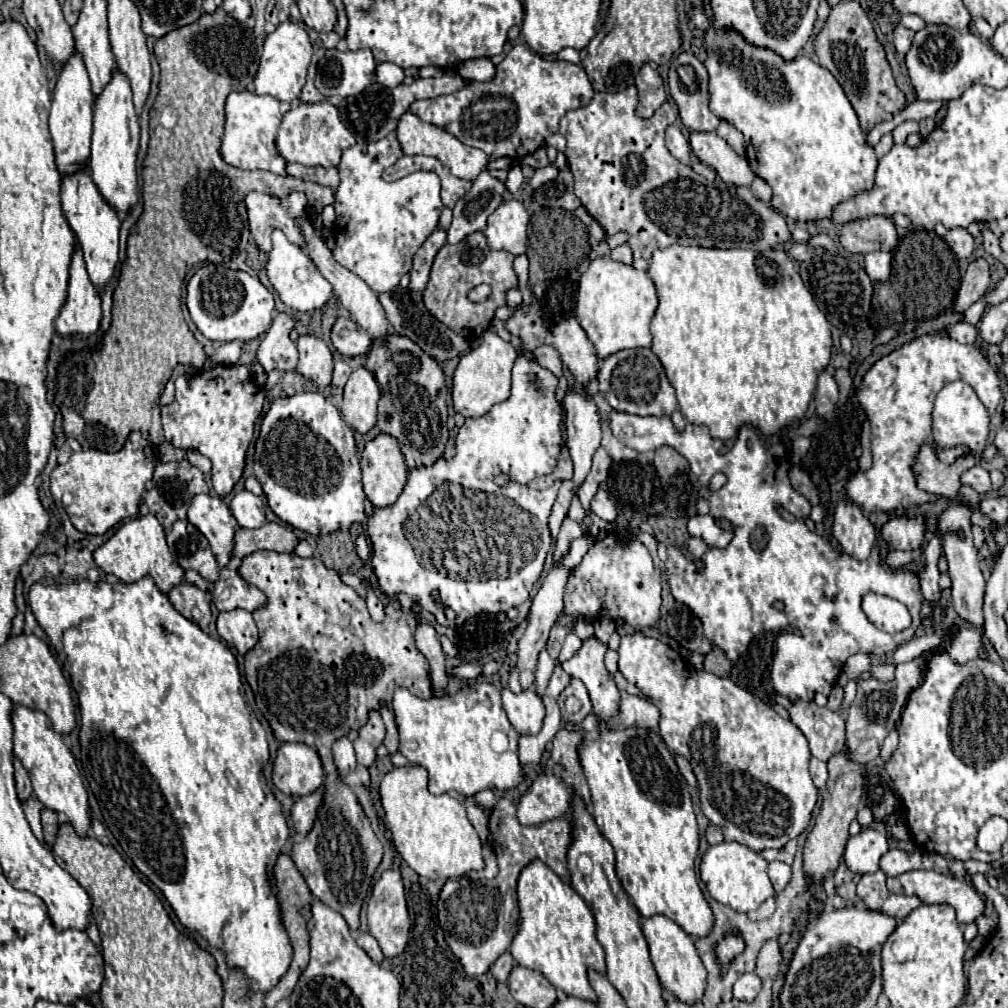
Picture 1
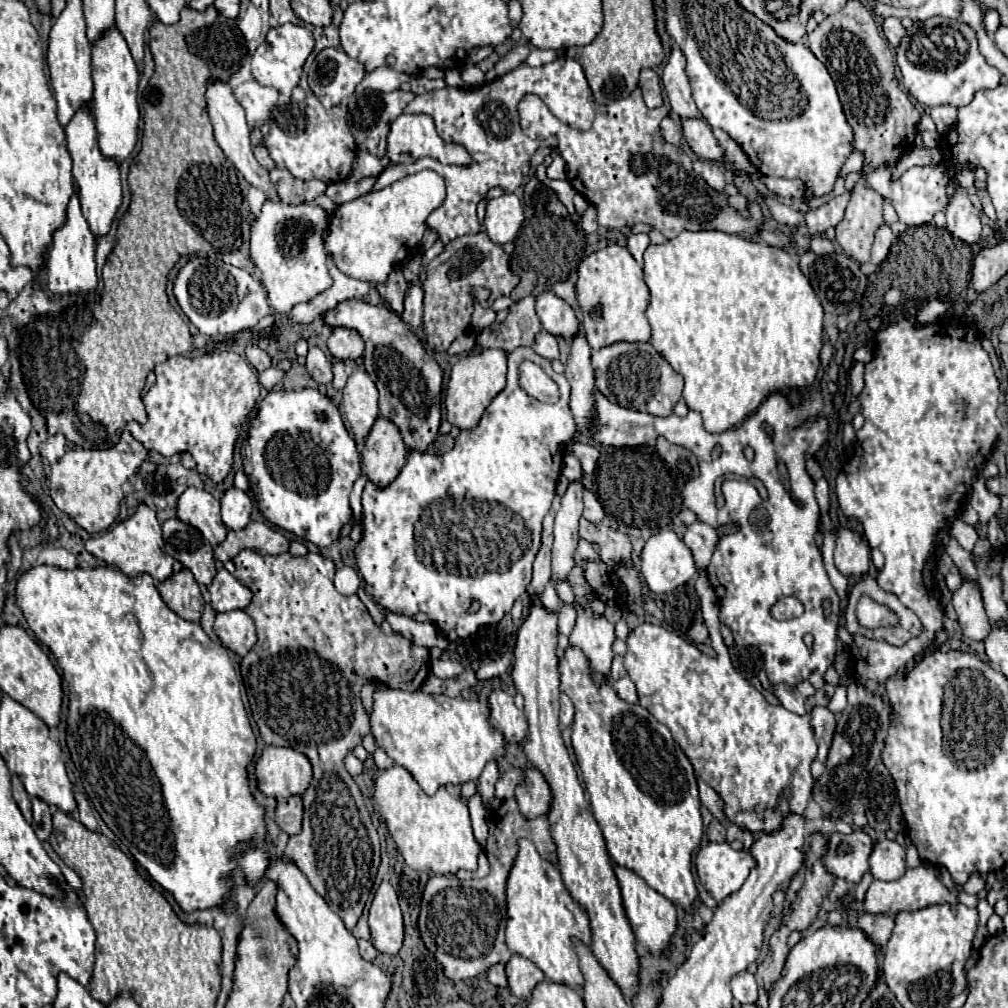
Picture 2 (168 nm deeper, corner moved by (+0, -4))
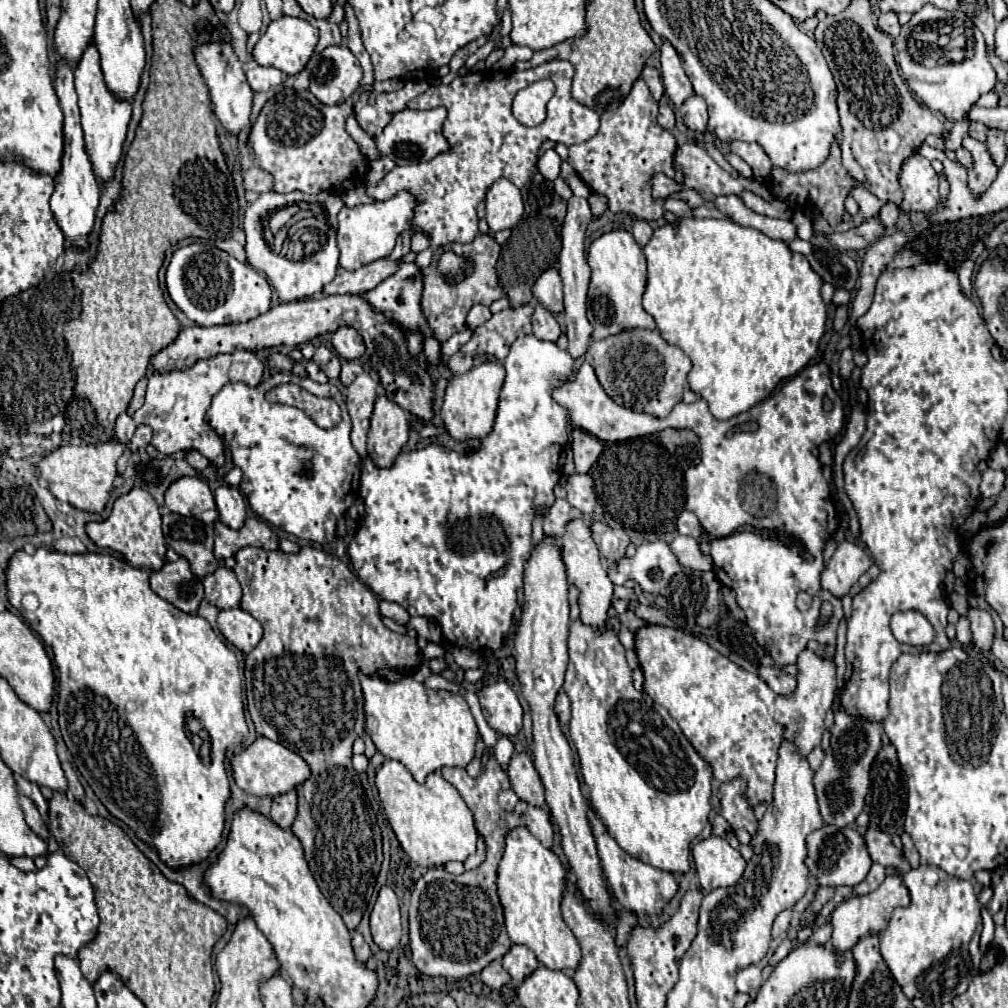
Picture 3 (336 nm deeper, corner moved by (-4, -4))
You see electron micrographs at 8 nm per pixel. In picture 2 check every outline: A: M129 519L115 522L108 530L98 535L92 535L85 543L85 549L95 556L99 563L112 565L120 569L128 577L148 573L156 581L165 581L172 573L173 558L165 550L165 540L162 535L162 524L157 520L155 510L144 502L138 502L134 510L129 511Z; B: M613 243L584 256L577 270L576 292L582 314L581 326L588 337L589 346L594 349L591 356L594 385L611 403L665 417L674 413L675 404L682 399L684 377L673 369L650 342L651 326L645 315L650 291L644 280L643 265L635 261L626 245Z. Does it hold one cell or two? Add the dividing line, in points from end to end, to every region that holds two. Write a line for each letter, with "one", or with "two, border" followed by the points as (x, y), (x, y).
A: one
B: two, border (649, 341), (617, 340), (594, 350)

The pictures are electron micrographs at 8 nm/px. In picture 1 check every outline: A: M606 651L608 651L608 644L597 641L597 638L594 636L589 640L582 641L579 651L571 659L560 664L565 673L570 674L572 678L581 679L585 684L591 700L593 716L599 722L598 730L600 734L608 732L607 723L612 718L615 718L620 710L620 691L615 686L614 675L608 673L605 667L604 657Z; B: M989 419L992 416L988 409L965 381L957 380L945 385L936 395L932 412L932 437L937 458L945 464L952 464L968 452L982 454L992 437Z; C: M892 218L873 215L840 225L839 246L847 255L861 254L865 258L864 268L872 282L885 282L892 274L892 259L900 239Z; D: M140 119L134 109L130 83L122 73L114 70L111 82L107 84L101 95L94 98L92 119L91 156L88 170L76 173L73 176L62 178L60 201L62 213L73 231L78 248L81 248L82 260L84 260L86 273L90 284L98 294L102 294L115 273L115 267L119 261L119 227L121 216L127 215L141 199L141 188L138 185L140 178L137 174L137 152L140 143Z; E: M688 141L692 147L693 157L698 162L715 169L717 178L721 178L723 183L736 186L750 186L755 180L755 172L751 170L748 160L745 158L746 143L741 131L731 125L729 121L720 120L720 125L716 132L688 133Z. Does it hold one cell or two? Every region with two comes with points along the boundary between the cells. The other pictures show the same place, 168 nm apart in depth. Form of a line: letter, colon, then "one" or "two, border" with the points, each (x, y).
A: one
B: two, border (935, 448), (946, 449), (963, 445), (968, 451)
C: two, border (892, 253), (890, 251), (873, 251), (868, 252), (864, 256)
D: two, border (89, 169), (89, 176), (101, 198), (120, 217)
E: two, border (715, 132), (729, 144), (742, 156)

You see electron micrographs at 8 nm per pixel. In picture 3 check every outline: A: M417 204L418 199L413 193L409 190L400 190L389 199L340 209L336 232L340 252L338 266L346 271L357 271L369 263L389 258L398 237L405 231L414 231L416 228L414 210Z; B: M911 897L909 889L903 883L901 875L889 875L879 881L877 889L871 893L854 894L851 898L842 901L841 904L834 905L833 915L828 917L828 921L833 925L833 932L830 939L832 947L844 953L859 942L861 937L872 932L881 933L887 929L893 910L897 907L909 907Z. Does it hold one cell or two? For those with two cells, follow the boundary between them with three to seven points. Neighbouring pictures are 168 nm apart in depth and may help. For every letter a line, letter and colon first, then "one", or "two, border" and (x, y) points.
A: one
B: one

